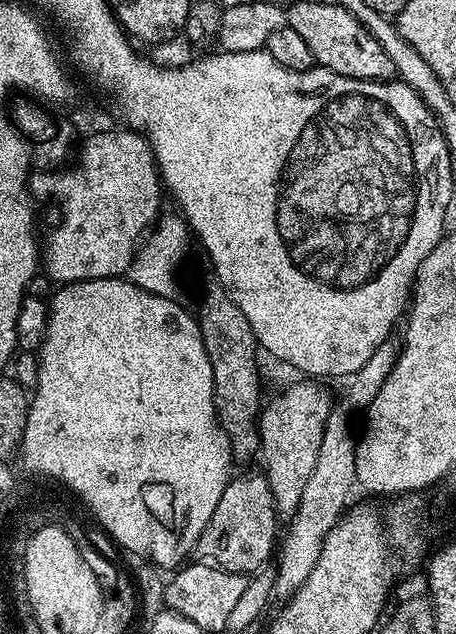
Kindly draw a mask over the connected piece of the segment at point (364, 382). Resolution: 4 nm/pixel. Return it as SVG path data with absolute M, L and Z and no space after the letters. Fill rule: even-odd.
M397 342L381 343L376 353L368 357L368 362L355 375L345 380L346 396L342 399L342 407L336 405L330 410L330 416L324 425L316 467L302 491L298 507L289 520L291 523L288 533L285 532L280 541L277 556L279 565L274 569L274 593L277 598L279 596L280 599L290 598L308 579L323 547L323 537L332 530L345 512L348 505L346 503L357 482L355 477L357 434L356 427L354 431L354 419L350 416L350 411L365 412L376 397L376 393L380 393L380 385L388 381L388 373L392 373L399 354L400 347Z

